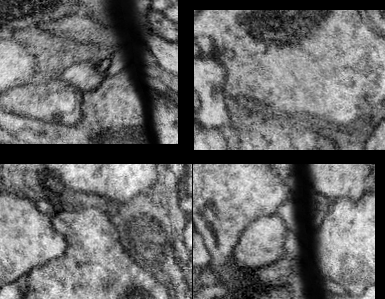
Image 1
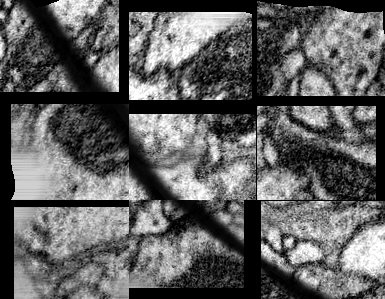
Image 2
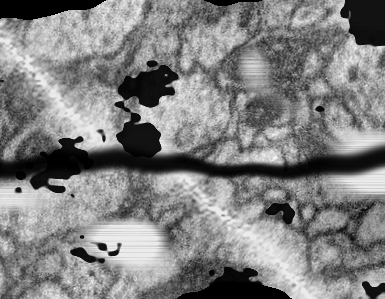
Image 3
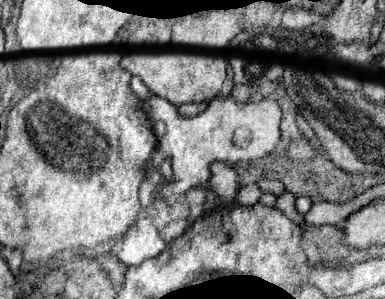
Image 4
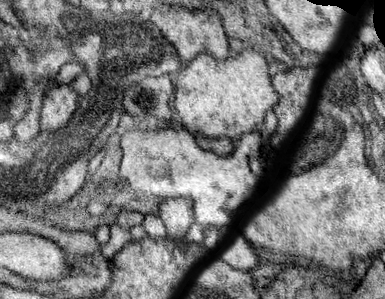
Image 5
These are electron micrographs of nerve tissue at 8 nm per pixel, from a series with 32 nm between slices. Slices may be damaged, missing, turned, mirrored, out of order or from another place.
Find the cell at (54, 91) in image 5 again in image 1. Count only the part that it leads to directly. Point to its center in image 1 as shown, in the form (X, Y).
(259, 245)

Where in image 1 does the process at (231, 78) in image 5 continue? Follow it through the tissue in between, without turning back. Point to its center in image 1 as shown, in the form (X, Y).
(361, 242)

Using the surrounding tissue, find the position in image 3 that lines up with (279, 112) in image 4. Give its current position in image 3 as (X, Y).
(286, 158)

